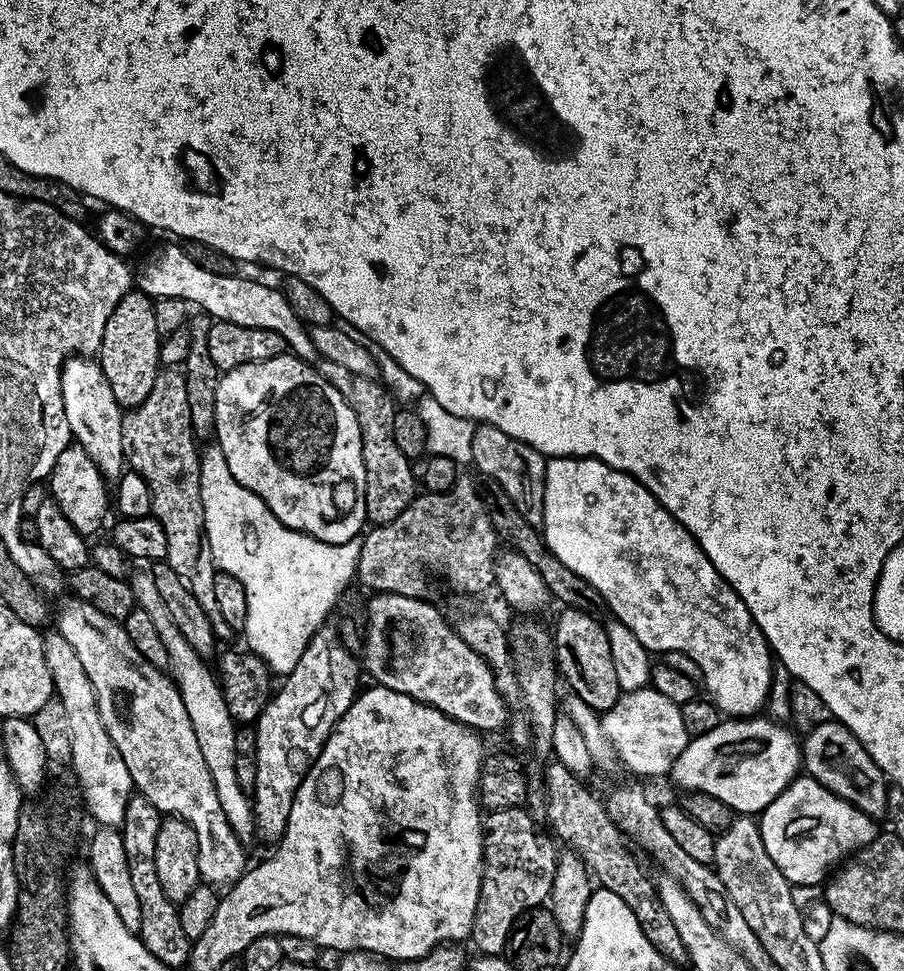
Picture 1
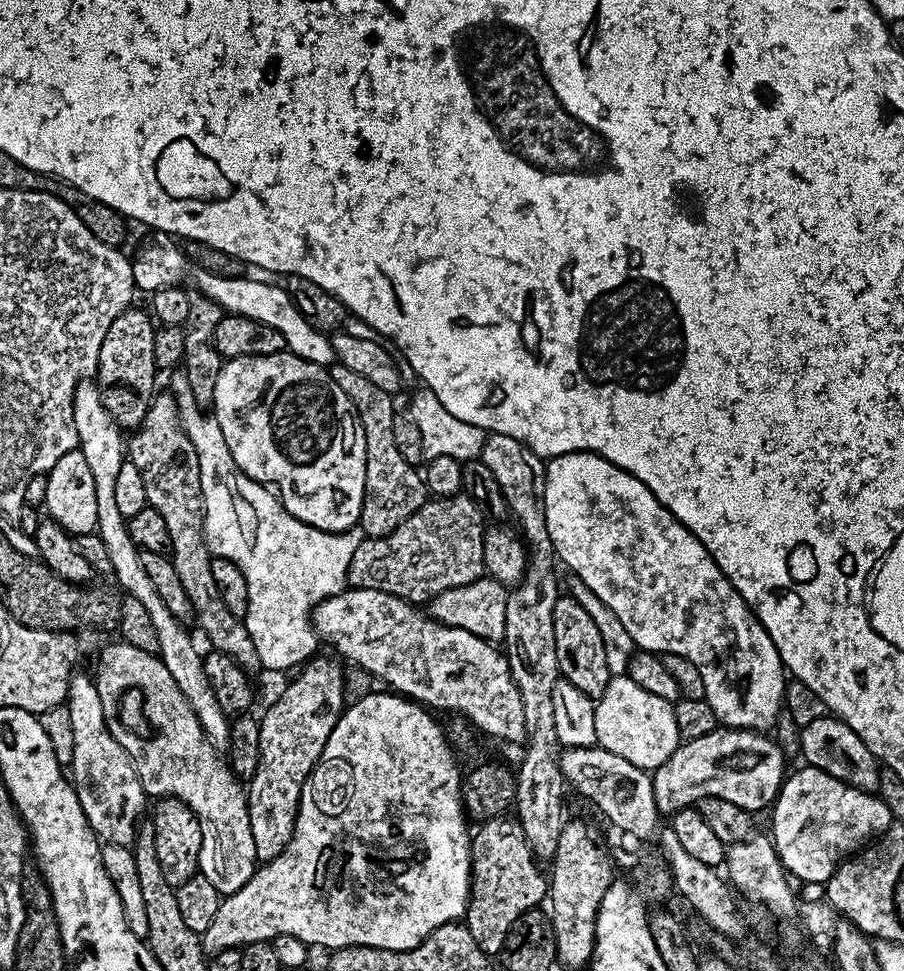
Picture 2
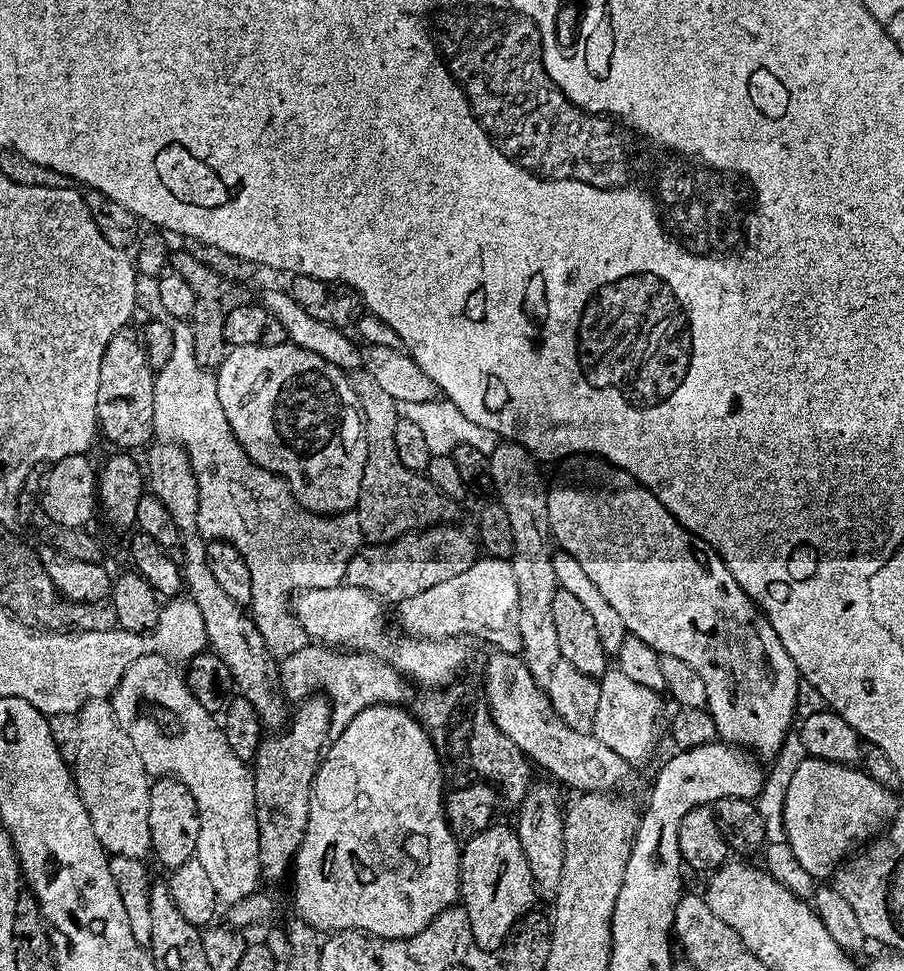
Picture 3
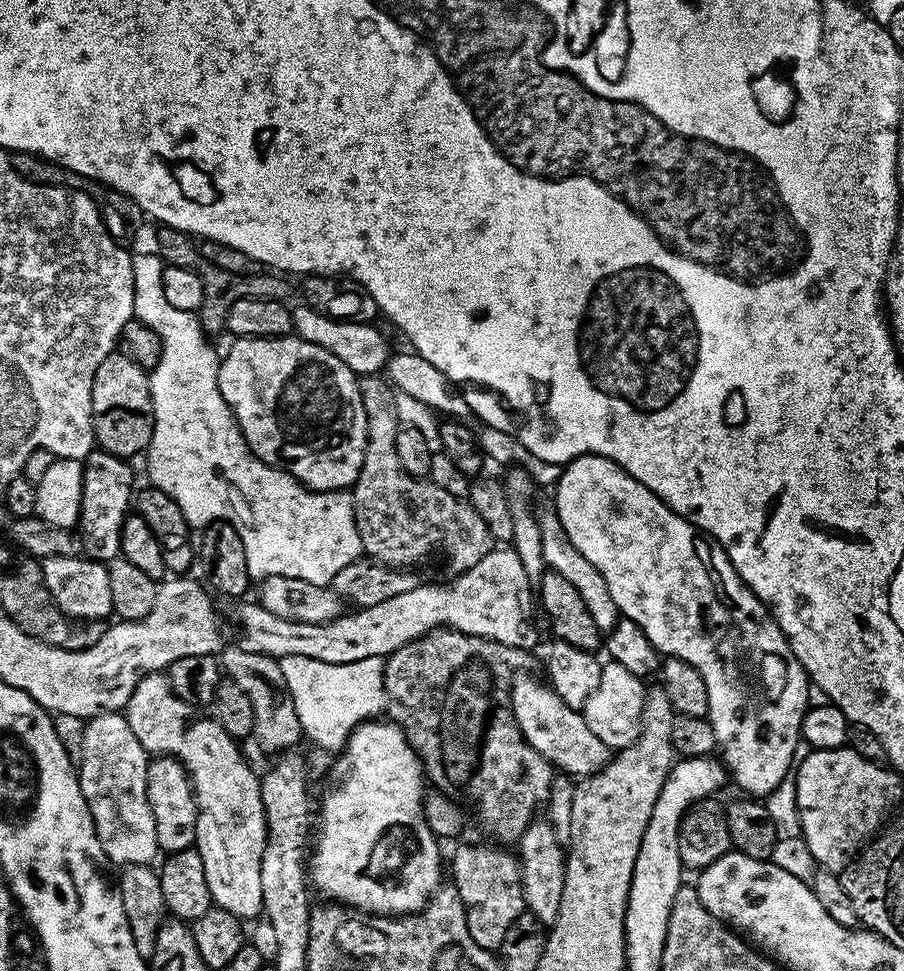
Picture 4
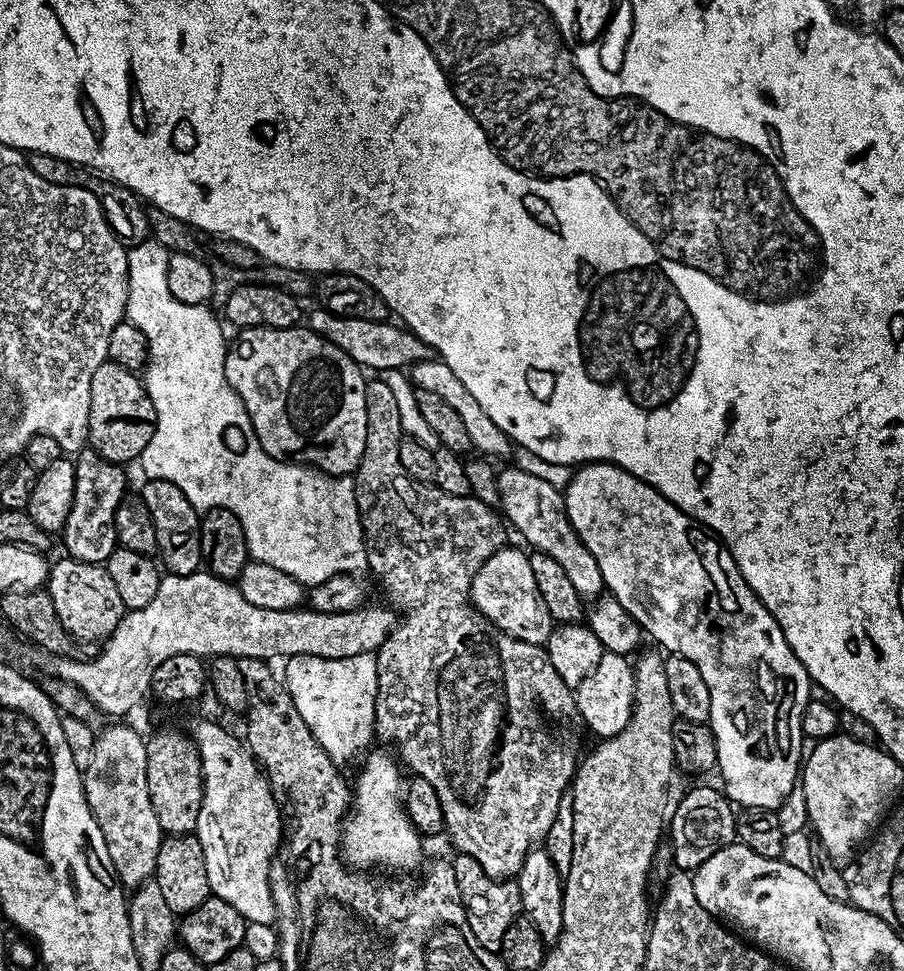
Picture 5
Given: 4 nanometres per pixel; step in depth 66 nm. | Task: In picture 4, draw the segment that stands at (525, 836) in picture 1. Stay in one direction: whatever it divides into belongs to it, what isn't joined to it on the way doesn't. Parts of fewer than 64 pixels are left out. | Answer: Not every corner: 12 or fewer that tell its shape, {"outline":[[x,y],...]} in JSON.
{"outline":[[464,844],[452,856],[466,936],[499,949],[526,911],[519,859]]}

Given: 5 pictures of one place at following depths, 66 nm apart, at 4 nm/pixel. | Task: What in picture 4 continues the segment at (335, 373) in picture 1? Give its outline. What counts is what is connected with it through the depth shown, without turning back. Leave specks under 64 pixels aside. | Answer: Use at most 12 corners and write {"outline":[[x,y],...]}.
{"outline":[[359,381],[366,450],[350,493],[363,555],[452,574],[494,547],[467,499],[402,470],[397,393]]}

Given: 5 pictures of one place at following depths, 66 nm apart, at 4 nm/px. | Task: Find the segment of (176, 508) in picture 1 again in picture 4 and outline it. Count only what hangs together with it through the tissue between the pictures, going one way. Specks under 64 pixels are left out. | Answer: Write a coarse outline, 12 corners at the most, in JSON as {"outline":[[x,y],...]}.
{"outline":[[239,643],[223,675],[250,698],[252,736],[271,754],[302,740],[277,657]]}

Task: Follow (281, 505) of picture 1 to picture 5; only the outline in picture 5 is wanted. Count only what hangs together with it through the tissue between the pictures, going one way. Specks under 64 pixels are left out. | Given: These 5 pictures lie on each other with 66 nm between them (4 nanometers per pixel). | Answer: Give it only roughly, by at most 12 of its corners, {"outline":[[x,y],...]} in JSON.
{"outline":[[307,326],[241,328],[224,369],[276,460],[366,450],[365,369]]}

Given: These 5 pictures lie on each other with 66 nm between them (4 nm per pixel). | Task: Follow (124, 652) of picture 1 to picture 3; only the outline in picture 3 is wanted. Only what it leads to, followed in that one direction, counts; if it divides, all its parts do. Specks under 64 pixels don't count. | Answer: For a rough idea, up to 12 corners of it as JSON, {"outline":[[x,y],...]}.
{"outline":[[167,656],[110,697],[149,777],[200,818],[225,905],[261,879],[253,769]]}

